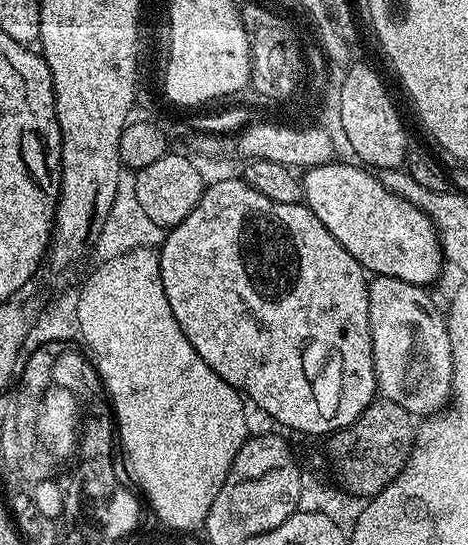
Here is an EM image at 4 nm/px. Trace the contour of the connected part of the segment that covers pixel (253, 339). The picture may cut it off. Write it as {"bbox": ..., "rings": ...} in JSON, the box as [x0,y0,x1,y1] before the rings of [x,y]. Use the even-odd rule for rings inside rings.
{"bbox":[158,178,378,437],"rings":[[[242,178],[217,182],[203,191],[192,214],[188,214],[188,218],[184,218],[184,222],[180,222],[175,228],[169,229],[165,236],[166,241],[158,252],[158,261],[164,294],[168,294],[168,306],[172,306],[172,314],[176,314],[176,322],[180,322],[180,330],[184,330],[188,342],[192,342],[196,354],[200,354],[200,358],[208,362],[213,372],[220,374],[224,382],[242,393],[253,407],[255,404],[260,411],[267,412],[276,423],[283,424],[294,432],[303,432],[306,436],[325,437],[360,418],[362,411],[376,399],[378,392],[368,318],[368,273],[360,262],[356,262],[356,258],[352,258],[352,254],[348,254],[348,250],[344,250],[344,246],[340,246],[340,242],[336,242],[336,238],[332,238],[320,218],[316,218],[316,214],[312,214],[305,203],[272,202],[272,198],[260,194]]]}

